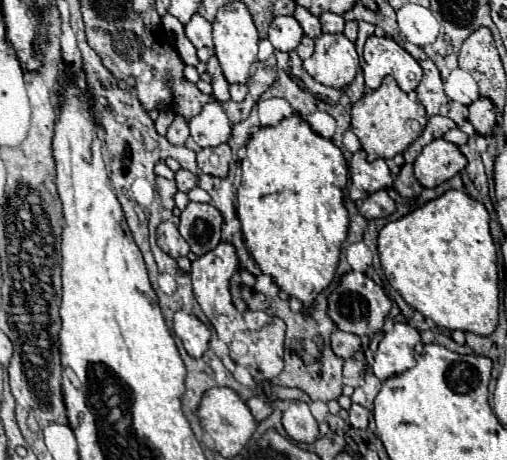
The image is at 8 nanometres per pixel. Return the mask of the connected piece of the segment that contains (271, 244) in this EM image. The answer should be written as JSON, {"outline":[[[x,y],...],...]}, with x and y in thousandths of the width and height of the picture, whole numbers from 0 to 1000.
{"outline":[[[588,248],[548,274],[513,278],[485,326],[465,452],[481,526],[517,596],[533,600],[560,639],[588,648],[596,678],[611,687],[623,643],[659,609],[671,535],[686,513],[690,478],[675,439],[686,357],[671,322],[623,291]]]}

